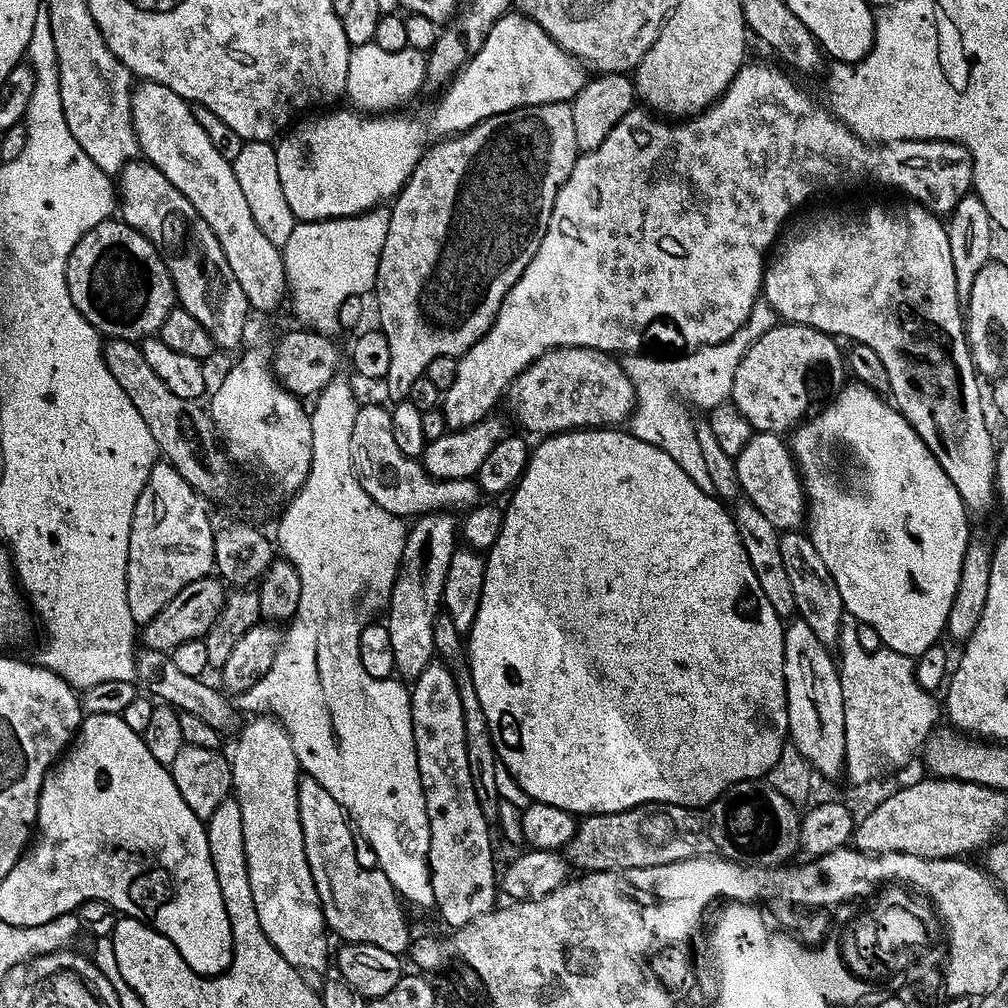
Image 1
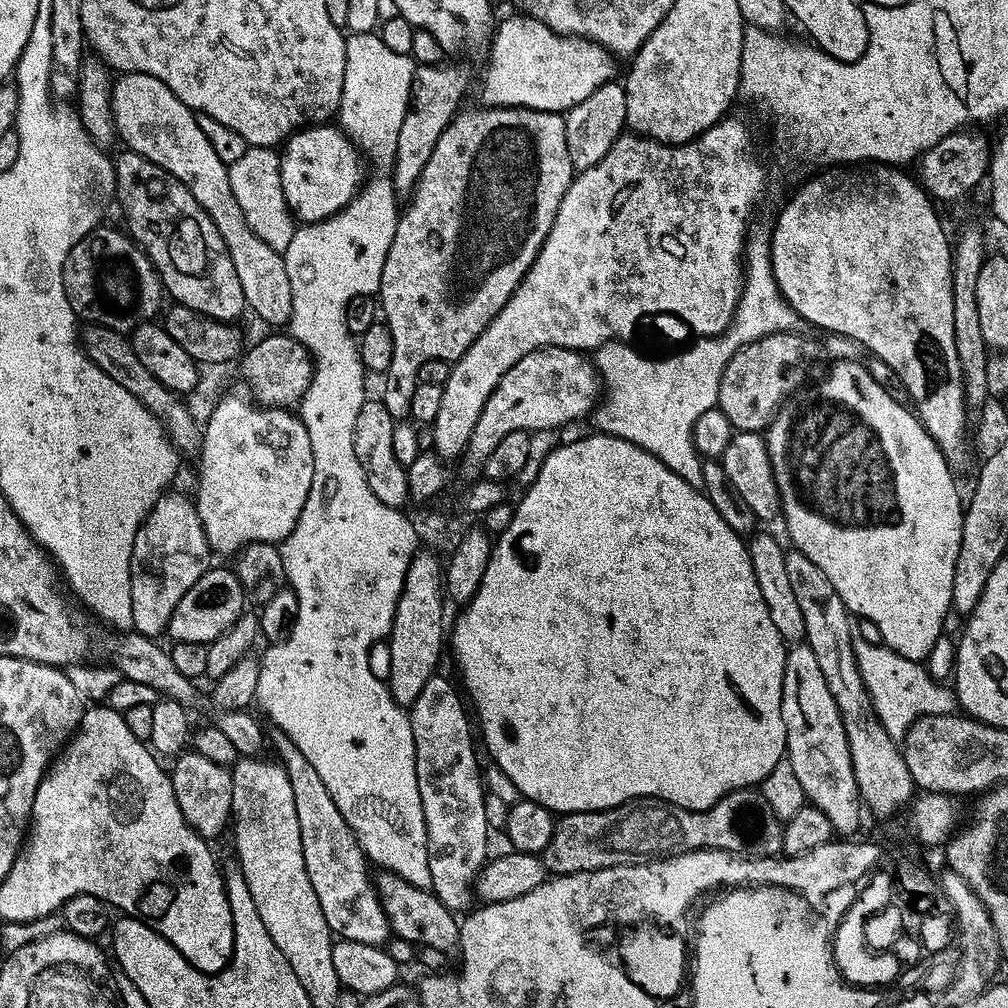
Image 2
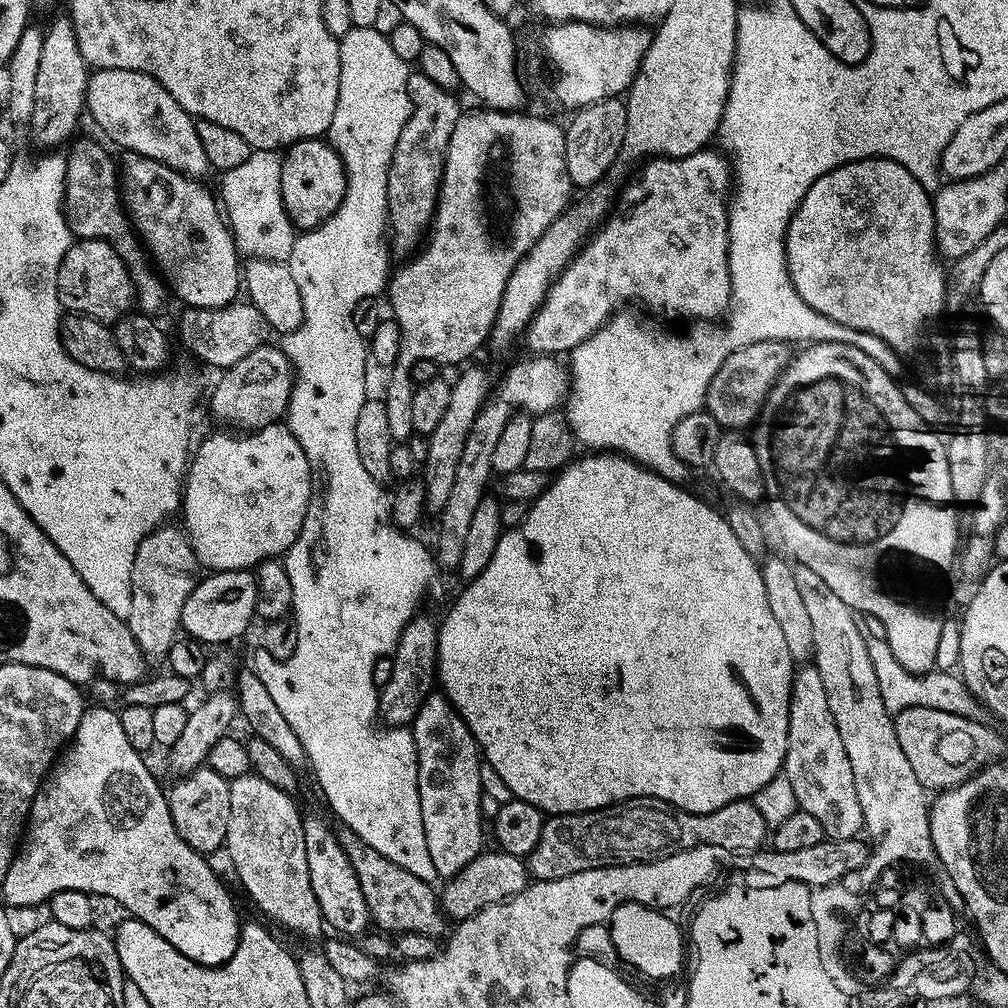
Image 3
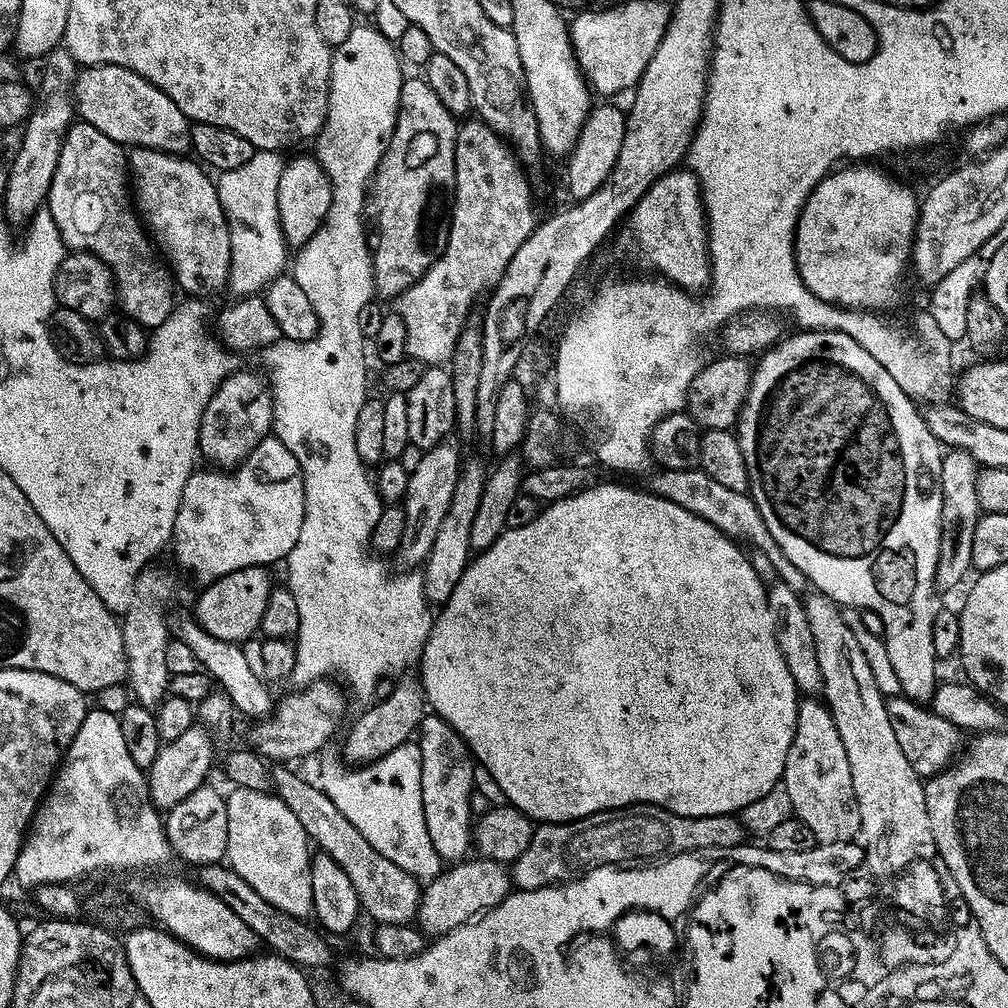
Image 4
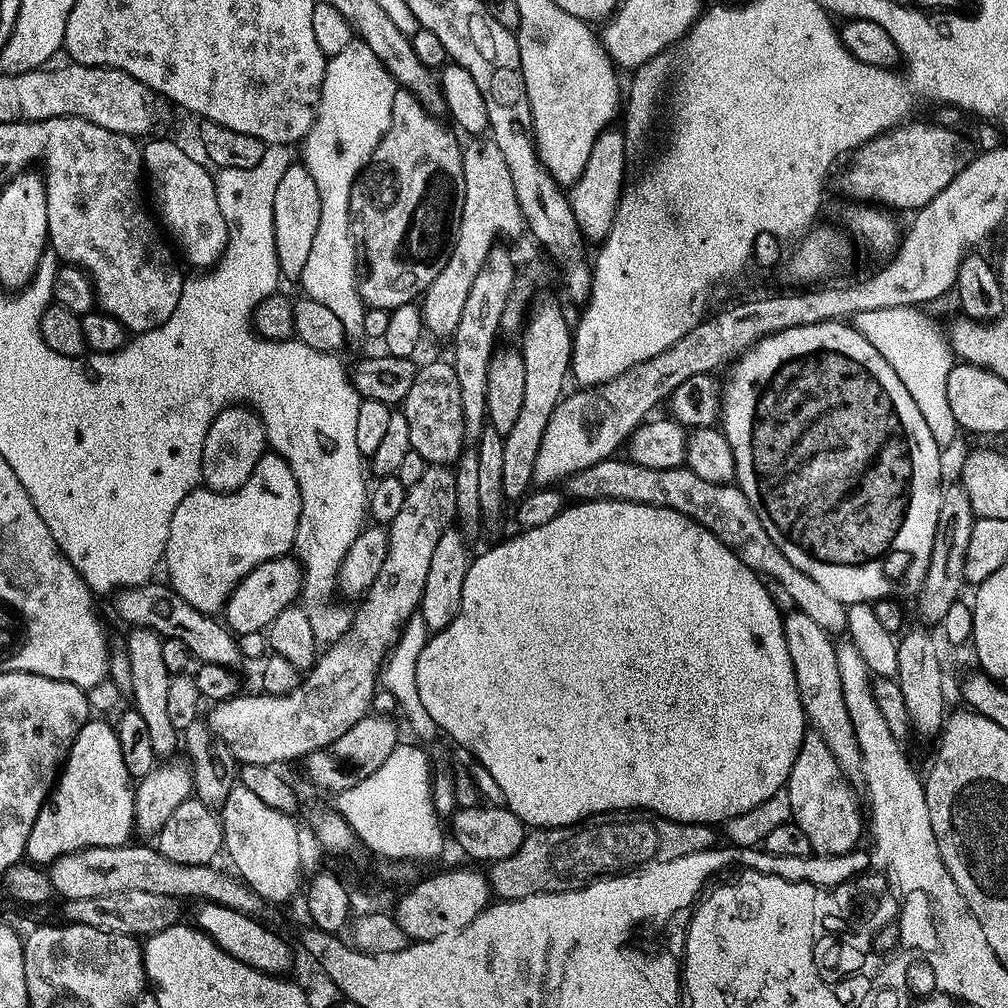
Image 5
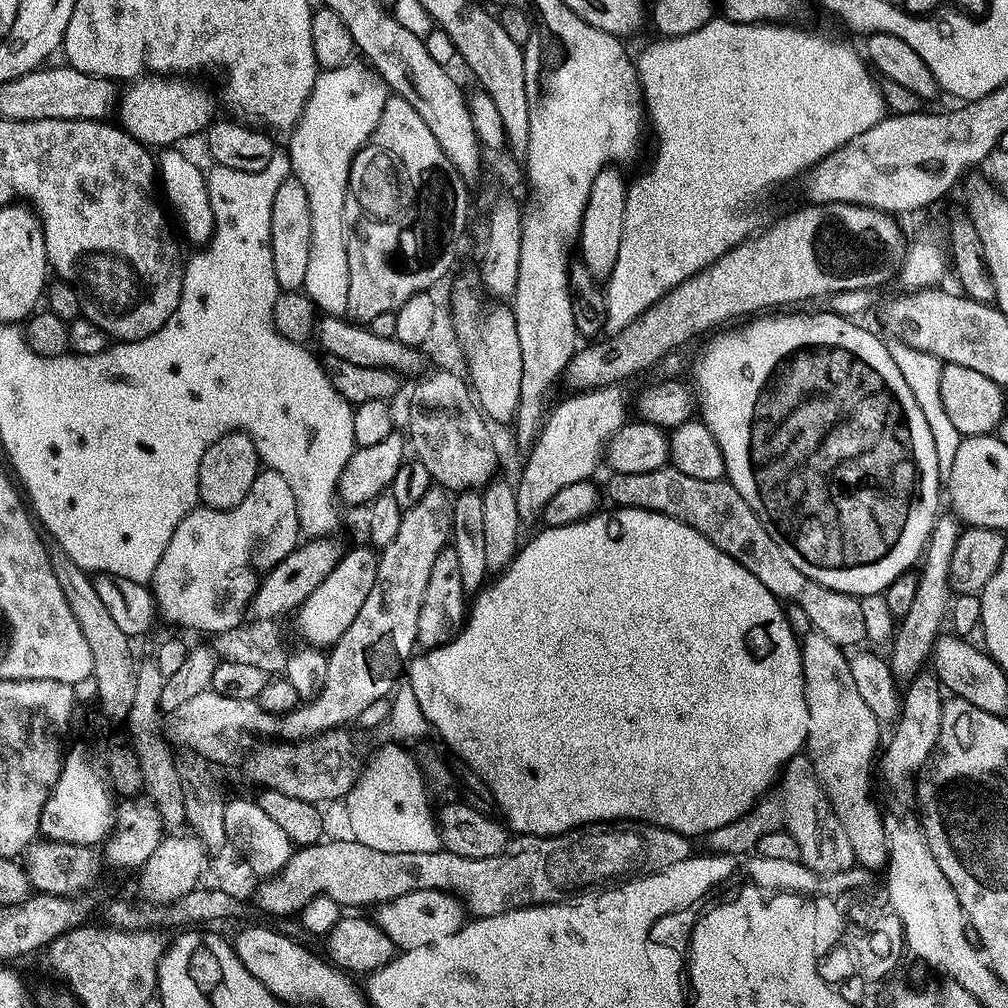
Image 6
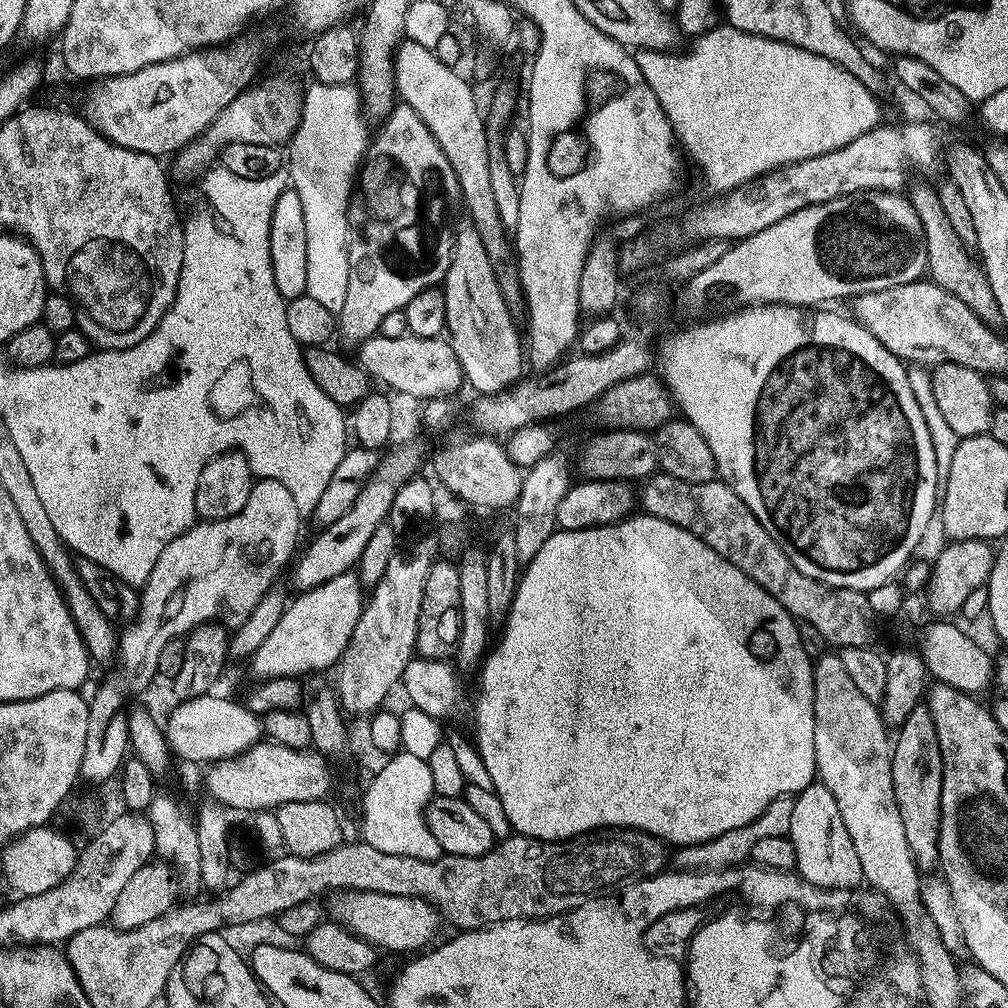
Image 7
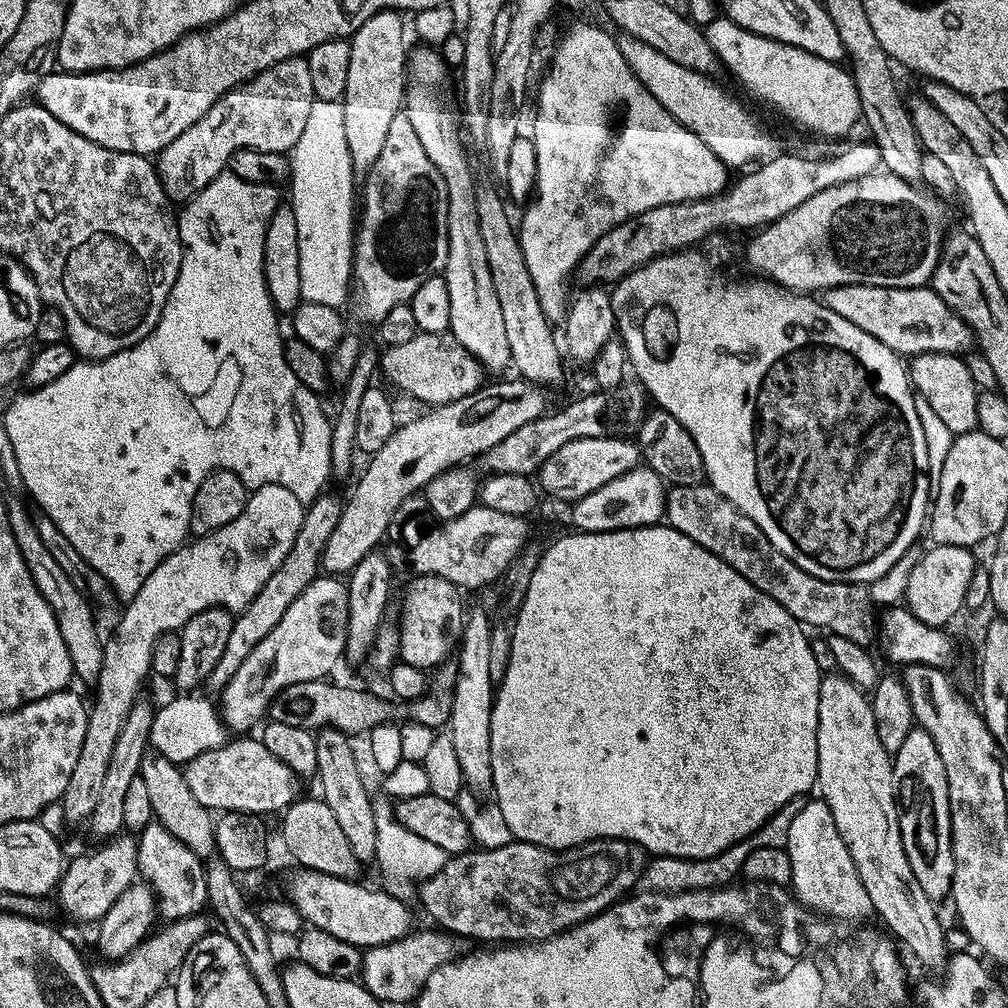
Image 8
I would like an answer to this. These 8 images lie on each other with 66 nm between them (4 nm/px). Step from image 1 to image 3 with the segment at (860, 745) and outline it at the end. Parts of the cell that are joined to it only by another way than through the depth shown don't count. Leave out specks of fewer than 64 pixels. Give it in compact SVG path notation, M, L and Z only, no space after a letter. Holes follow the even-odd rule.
M879 635L867 637L870 661L873 662L874 673L877 674L878 687L884 696L885 706L890 713L901 712L906 707L934 707L935 710L949 711L950 714L961 715L962 718L983 721L986 716L972 691L964 685L963 679L955 671L942 672L933 670L917 674L906 670L898 658L894 658L894 650Z

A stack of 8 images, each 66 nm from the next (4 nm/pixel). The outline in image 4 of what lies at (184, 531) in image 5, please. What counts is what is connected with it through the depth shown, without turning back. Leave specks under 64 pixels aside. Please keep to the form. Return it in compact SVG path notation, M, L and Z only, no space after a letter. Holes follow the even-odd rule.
M269 434L260 441L255 450L231 470L211 470L212 472L193 471L191 478L186 482L186 490L182 490L182 502L178 502L178 510L174 518L174 530L170 541L171 551L176 551L176 560L188 572L193 572L203 582L220 580L234 570L242 570L250 566L272 566L275 560L283 561L294 550L294 542L298 542L298 534L302 530L304 517L304 476L298 466L298 458L286 448L275 434Z

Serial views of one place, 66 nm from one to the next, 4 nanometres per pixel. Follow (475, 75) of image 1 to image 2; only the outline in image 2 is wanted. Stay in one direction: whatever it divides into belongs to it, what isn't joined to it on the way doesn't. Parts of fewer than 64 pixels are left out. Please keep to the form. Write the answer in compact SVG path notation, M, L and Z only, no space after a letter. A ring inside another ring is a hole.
M515 15L495 25L488 65L484 68L484 89L480 92L485 105L567 114L578 102L594 94L598 86L615 77L612 75L617 61L601 44L561 36L532 16ZM328 122L314 124L301 128L298 133L299 139L304 139L304 148L308 151L308 164L312 167L312 172L281 171L284 204L297 221L325 220L343 211L361 187L361 153L339 127L331 128L332 126Z

